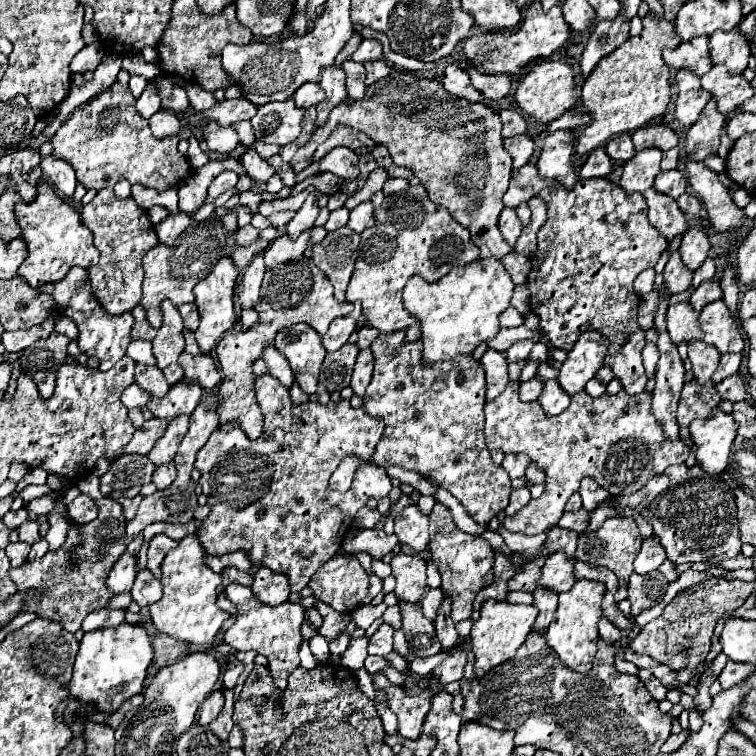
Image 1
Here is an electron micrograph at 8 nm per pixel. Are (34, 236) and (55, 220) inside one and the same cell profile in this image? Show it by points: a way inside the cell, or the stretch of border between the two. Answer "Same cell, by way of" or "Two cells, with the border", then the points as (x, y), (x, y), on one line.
Same cell, by way of (47, 230)

